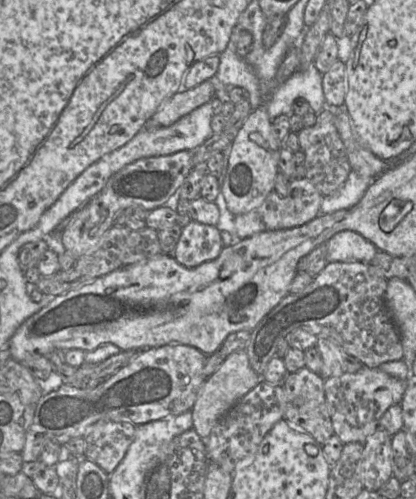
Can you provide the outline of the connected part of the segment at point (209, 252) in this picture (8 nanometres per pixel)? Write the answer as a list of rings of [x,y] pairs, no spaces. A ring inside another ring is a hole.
[[[191,220],[182,228],[172,255],[181,265],[195,268],[217,258],[222,249],[223,242],[216,225]]]

